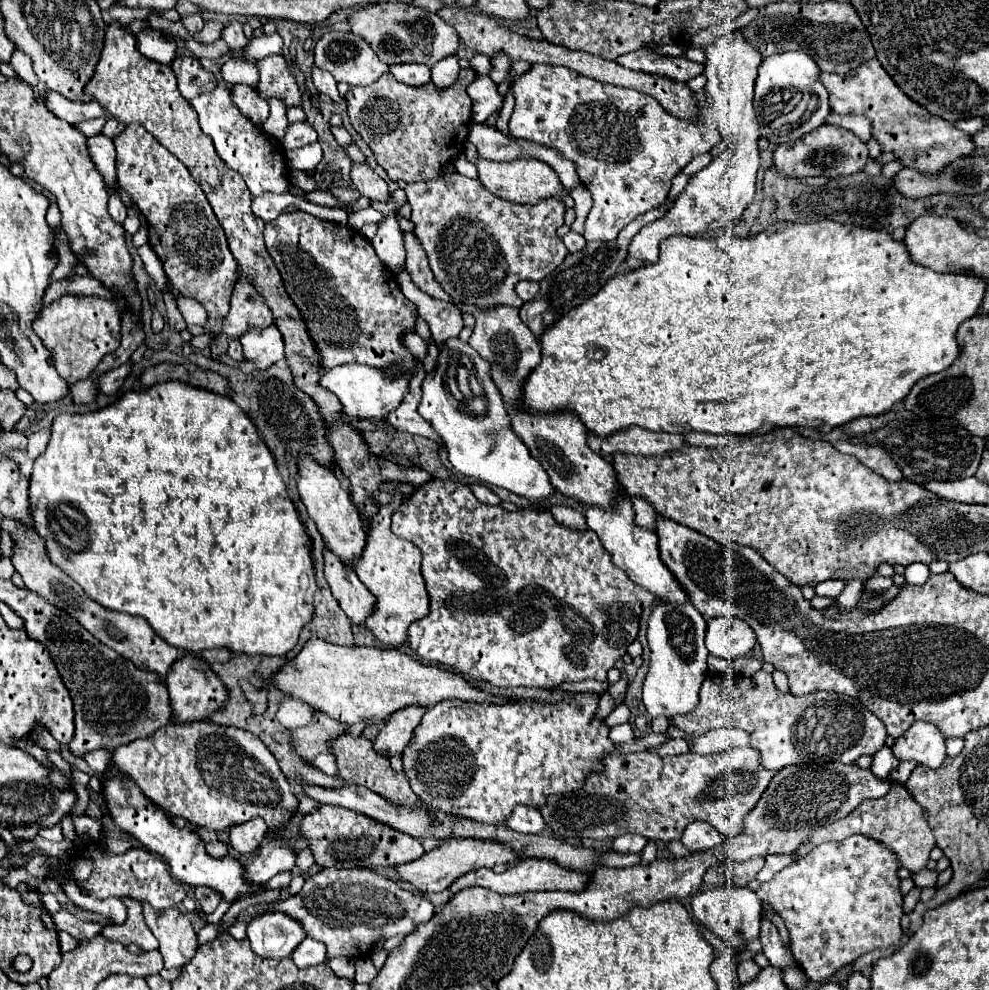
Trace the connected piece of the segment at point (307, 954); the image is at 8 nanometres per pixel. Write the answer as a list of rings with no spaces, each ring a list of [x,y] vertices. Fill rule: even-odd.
[[[305,939],[301,943],[301,947],[297,947],[293,951],[293,961],[297,967],[311,967],[311,965],[319,965],[319,963],[327,963],[325,959],[325,945],[321,941],[315,939]]]

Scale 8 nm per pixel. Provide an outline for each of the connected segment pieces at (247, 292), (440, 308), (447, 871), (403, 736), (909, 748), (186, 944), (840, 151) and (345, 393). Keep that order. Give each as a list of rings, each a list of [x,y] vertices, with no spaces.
[[[239,277],[231,297],[231,311],[223,319],[221,333],[229,339],[239,339],[245,331],[257,327],[269,327],[273,323],[267,303],[261,299],[261,293],[245,277]]]
[[[403,271],[399,275],[399,287],[403,291],[403,295],[415,303],[419,315],[429,323],[431,335],[437,343],[447,341],[449,337],[457,337],[463,329],[463,319],[461,319],[461,311],[447,301],[439,301],[431,295],[425,295],[425,291],[421,291],[409,277],[407,271]]]
[[[449,839],[443,845],[435,847],[433,851],[425,853],[421,859],[415,859],[413,863],[403,863],[401,867],[395,867],[399,877],[409,883],[417,891],[445,891],[457,877],[481,869],[481,867],[495,867],[497,863],[515,863],[519,857],[501,843],[493,841],[477,841],[477,839]]]
[[[407,707],[405,711],[397,711],[397,715],[391,715],[385,727],[375,737],[373,749],[383,757],[401,753],[409,743],[411,733],[419,725],[425,711],[427,711],[425,707]]]
[[[915,723],[891,747],[899,761],[917,761],[923,767],[937,769],[945,761],[945,739],[933,723]]]
[[[141,903],[143,907],[143,917],[145,917],[145,923],[147,927],[151,929],[151,933],[157,937],[159,941],[159,951],[165,959],[165,967],[171,969],[171,967],[181,967],[185,965],[197,951],[199,943],[197,943],[197,933],[193,931],[193,925],[191,921],[185,917],[185,913],[181,913],[177,907],[169,907],[165,911],[157,911],[153,907],[145,907],[145,903]]]
[[[821,125],[813,129],[811,133],[803,135],[797,141],[789,141],[779,145],[773,151],[773,165],[775,169],[781,169],[789,177],[843,177],[843,175],[853,175],[861,171],[867,163],[867,147],[859,141],[857,135],[851,131],[845,131],[841,127],[833,125]]]
[[[345,363],[329,369],[321,377],[321,385],[339,397],[339,401],[343,403],[345,415],[353,415],[359,419],[367,419],[367,417],[385,419],[391,411],[395,411],[401,405],[405,393],[409,391],[411,377],[413,377],[411,371],[401,363],[395,363],[393,367],[387,367],[387,369]]]

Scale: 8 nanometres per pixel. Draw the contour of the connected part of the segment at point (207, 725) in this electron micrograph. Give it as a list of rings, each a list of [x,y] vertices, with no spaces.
[[[191,721],[191,723],[183,723],[183,725],[167,723],[157,733],[153,733],[145,739],[137,739],[133,743],[117,747],[113,751],[113,761],[117,763],[117,767],[123,773],[127,773],[141,787],[141,791],[145,795],[149,795],[149,799],[155,805],[163,807],[165,811],[169,811],[175,817],[187,819],[193,827],[207,827],[207,829],[219,831],[219,829],[227,829],[237,823],[243,823],[255,815],[261,815],[271,831],[269,831],[267,839],[261,843],[259,855],[255,857],[255,861],[245,867],[247,881],[253,881],[253,883],[263,881],[265,883],[271,877],[275,877],[277,873],[295,867],[297,853],[293,851],[291,843],[281,841],[281,833],[287,829],[285,825],[295,815],[299,801],[297,801],[297,795],[293,793],[287,777],[279,769],[277,759],[271,755],[271,751],[265,747],[265,743],[259,737],[255,737],[253,733],[237,729],[237,727],[215,725],[211,721]]]

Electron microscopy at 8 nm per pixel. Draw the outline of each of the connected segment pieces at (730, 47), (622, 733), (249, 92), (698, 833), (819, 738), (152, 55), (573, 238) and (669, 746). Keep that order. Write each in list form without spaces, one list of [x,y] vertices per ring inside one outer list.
[[[735,29],[705,49],[705,91],[713,99],[721,119],[721,133],[731,137],[725,153],[715,157],[705,169],[689,179],[687,187],[681,191],[675,205],[657,221],[645,225],[629,243],[629,255],[639,257],[645,263],[655,263],[659,259],[659,243],[673,235],[693,237],[697,233],[723,229],[737,221],[743,211],[751,205],[755,195],[755,177],[759,169],[759,125],[753,111],[753,83],[757,77],[757,67],[761,63],[761,53],[755,51],[751,43],[745,43],[741,29]]]
[[[623,723],[623,725],[617,725],[611,729],[609,737],[615,741],[615,743],[633,743],[637,739],[633,727],[629,723]]]
[[[235,85],[233,89],[233,99],[235,99],[235,105],[249,117],[253,119],[255,123],[263,125],[267,115],[269,115],[269,105],[265,99],[261,99],[257,95],[255,89],[251,89],[249,85]]]
[[[691,823],[689,827],[685,827],[681,837],[681,843],[691,851],[705,851],[717,847],[721,841],[723,841],[721,833],[713,831],[709,823]]]
[[[757,671],[751,677],[709,673],[699,695],[701,703],[693,713],[677,715],[670,723],[674,725],[675,719],[675,726],[691,736],[725,725],[745,729],[751,735],[751,747],[761,753],[761,765],[775,773],[795,763],[853,763],[861,755],[875,755],[887,739],[883,723],[859,699],[829,691],[809,695],[781,693],[765,671]]]
[[[149,29],[137,35],[137,49],[151,61],[161,63],[161,65],[171,65],[173,59],[177,57],[177,43],[171,35]]]
[[[569,231],[569,233],[563,237],[563,243],[565,243],[565,247],[569,249],[569,253],[581,251],[581,249],[587,245],[585,237],[583,237],[583,235],[579,235],[579,233],[575,233],[575,231]]]
[[[669,739],[665,745],[653,749],[655,753],[659,753],[661,757],[667,757],[667,755],[683,755],[683,753],[689,753],[691,751],[691,745],[687,739]]]

